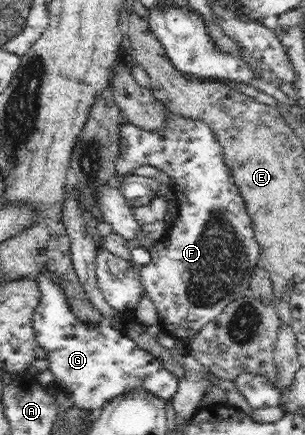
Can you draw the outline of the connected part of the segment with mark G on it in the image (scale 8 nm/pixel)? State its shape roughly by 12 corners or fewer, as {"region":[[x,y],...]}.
{"region":[[48,269],[32,317],[55,385],[93,414],[178,379],[111,323],[83,325]]}

